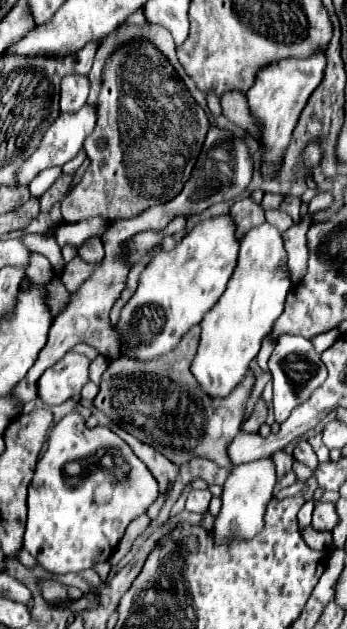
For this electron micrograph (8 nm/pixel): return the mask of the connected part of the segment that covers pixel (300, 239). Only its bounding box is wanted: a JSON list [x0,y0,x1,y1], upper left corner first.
[283,219,309,285]

